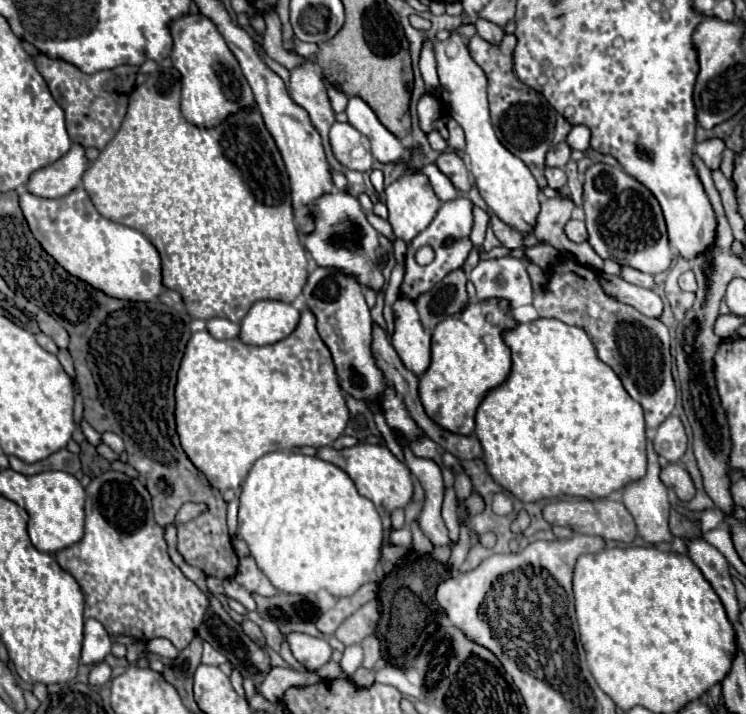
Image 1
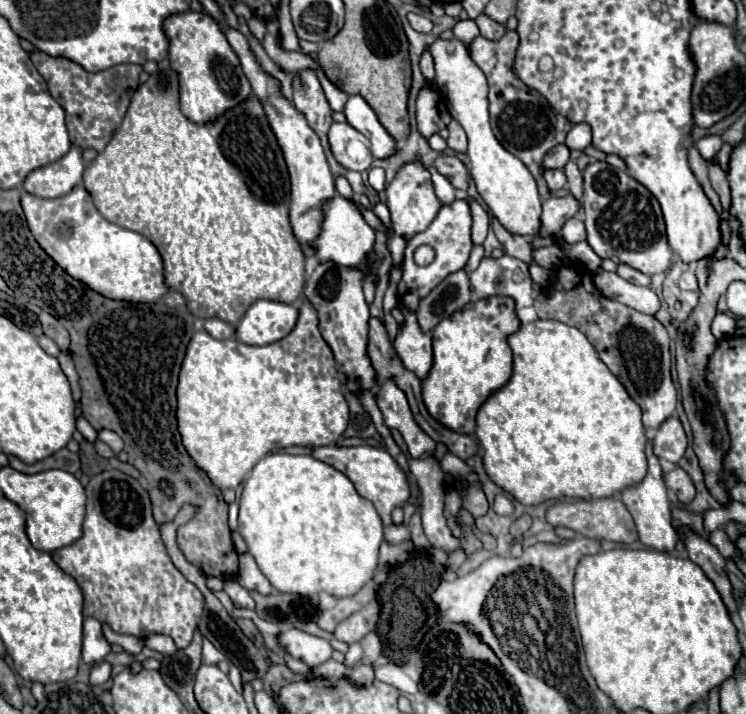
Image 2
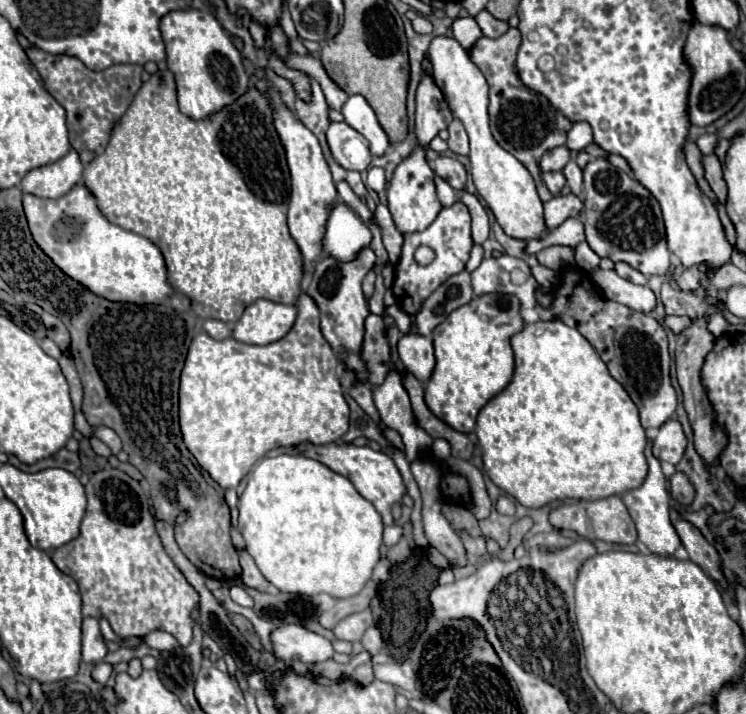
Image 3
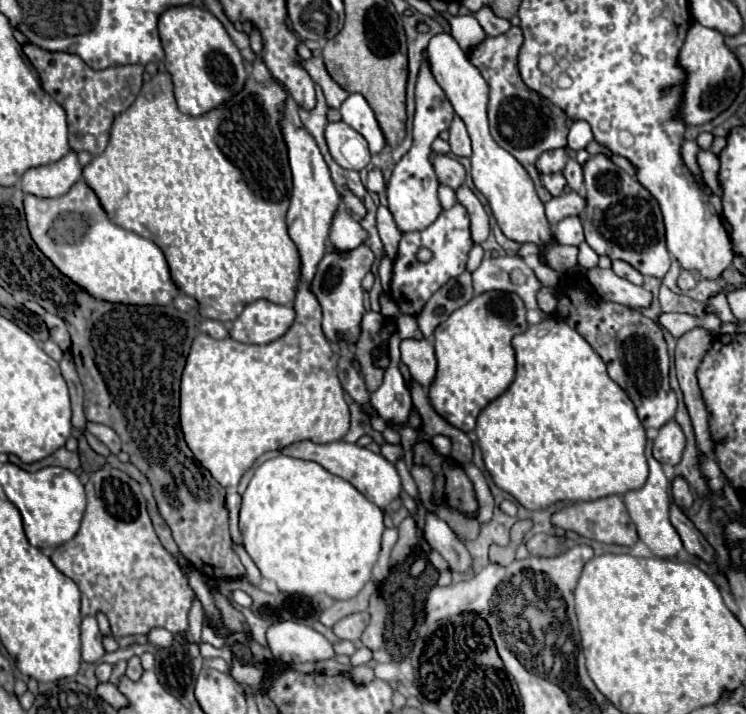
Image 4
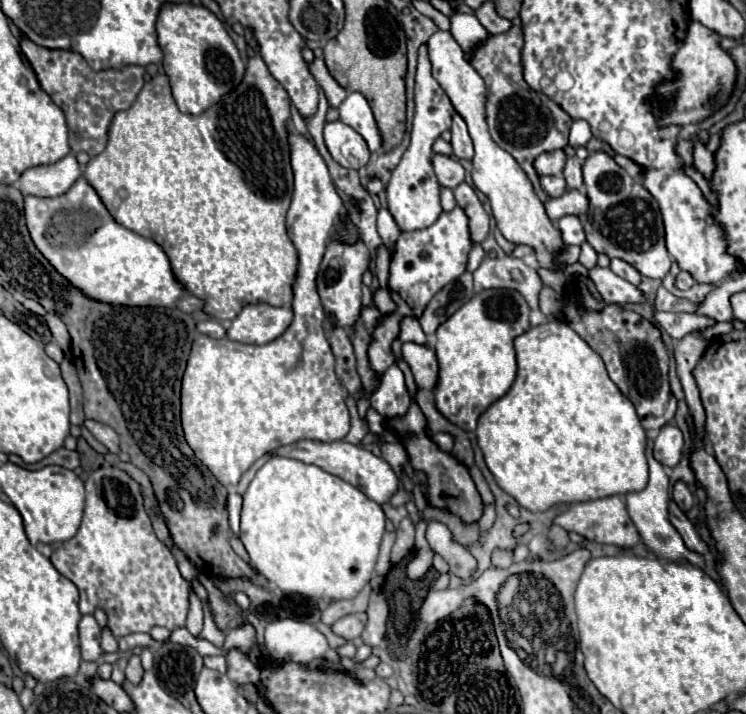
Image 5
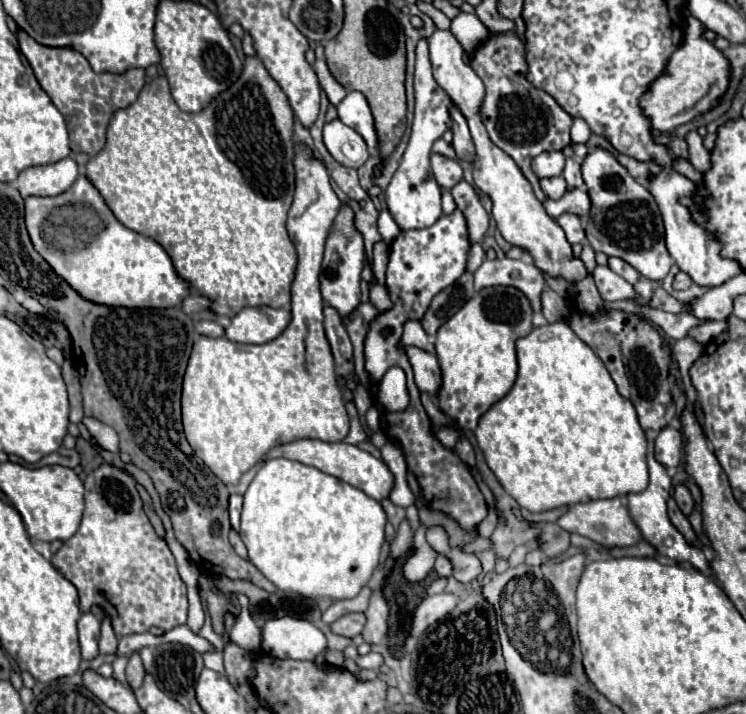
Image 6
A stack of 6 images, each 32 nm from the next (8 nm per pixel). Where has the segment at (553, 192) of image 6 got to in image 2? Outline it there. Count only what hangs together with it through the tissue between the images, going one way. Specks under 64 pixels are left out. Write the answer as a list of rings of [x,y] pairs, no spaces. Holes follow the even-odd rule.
[[[546,170],[544,178],[546,178],[546,184],[548,184],[550,192],[558,192],[566,186],[566,176],[564,176],[562,170]]]

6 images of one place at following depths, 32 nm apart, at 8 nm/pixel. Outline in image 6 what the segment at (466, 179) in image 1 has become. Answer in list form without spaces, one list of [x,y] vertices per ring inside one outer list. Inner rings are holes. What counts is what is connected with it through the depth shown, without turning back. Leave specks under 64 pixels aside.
[[[432,154],[430,156],[430,164],[432,164],[432,172],[434,172],[434,178],[436,182],[448,190],[452,188],[456,182],[462,180],[462,168],[456,160],[450,160],[442,154]]]

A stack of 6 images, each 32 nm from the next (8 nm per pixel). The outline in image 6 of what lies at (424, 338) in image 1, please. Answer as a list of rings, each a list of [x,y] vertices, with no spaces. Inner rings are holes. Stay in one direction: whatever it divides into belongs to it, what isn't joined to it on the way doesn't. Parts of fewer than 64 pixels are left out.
[[[406,346],[406,352],[408,352],[410,364],[414,368],[414,378],[416,378],[418,390],[436,396],[436,392],[440,390],[440,366],[438,366],[438,358],[434,354],[428,354],[424,350],[410,348],[410,346]]]

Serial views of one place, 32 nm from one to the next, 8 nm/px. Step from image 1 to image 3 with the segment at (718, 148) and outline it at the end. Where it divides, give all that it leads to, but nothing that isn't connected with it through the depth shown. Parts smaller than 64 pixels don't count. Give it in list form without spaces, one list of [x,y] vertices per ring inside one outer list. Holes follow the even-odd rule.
[[[702,134],[698,140],[696,140],[696,144],[698,144],[698,148],[700,148],[700,152],[702,154],[712,154],[712,150],[714,150],[714,146],[716,146],[716,134]]]

